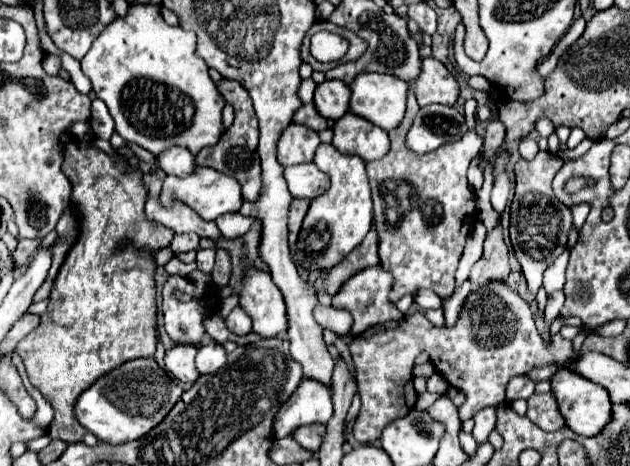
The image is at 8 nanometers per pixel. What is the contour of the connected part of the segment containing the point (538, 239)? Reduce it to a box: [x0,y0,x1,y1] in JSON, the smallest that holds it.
[511,150,573,294]

